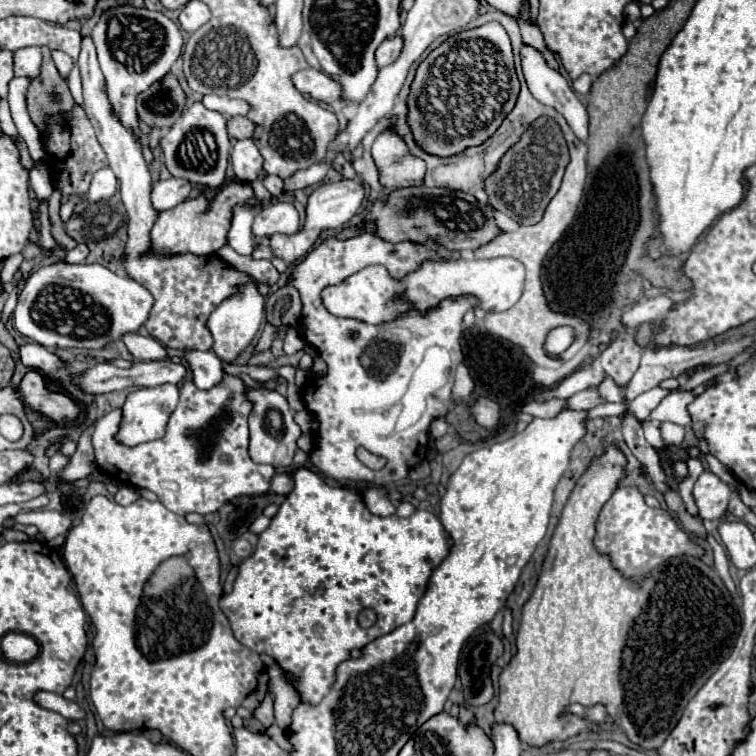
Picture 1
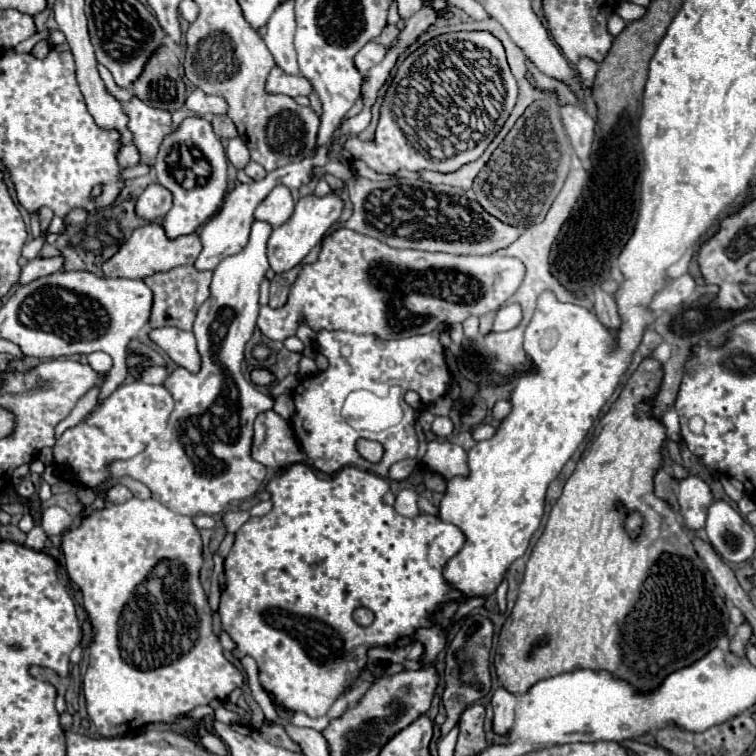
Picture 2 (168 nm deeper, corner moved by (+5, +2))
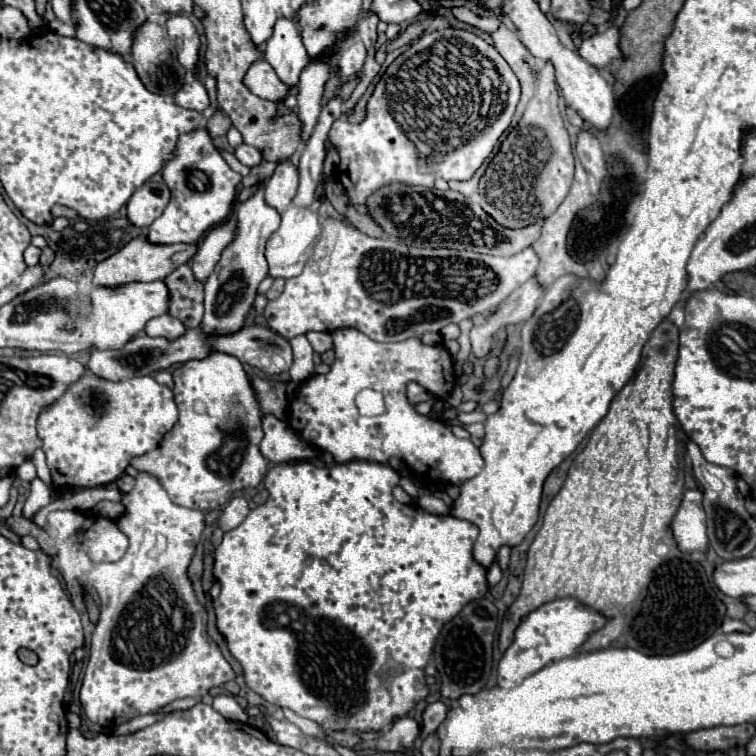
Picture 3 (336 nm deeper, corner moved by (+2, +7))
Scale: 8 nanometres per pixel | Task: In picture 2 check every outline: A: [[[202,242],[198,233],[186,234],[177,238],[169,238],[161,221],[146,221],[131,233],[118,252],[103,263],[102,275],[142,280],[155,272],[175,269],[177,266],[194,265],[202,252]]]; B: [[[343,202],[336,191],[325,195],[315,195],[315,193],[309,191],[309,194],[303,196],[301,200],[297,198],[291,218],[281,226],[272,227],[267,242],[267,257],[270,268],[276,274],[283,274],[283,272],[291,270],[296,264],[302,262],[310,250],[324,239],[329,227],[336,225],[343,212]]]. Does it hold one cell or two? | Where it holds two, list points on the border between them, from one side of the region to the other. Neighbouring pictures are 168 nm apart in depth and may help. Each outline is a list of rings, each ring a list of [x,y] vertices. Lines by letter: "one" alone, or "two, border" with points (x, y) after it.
A: one
B: one

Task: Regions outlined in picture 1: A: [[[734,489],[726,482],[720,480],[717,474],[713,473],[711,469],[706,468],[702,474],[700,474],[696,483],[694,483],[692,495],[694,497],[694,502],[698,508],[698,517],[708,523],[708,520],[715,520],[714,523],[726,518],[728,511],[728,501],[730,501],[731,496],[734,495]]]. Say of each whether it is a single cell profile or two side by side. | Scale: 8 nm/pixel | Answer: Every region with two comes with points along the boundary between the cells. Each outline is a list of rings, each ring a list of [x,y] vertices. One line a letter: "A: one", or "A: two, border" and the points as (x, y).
A: one

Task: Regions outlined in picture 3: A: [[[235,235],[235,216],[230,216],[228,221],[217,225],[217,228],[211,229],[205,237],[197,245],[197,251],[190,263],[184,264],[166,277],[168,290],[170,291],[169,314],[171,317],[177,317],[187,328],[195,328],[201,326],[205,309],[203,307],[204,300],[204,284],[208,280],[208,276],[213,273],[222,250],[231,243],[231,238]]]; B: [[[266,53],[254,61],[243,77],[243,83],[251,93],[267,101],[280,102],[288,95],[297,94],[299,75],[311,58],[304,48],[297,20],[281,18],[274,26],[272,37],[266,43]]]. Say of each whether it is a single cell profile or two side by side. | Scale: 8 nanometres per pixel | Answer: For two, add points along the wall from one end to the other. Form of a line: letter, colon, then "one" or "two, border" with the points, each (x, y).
A: two, border (190, 263), (193, 277), (203, 284)
B: two, border (263, 57), (277, 77), (288, 88), (296, 88)

